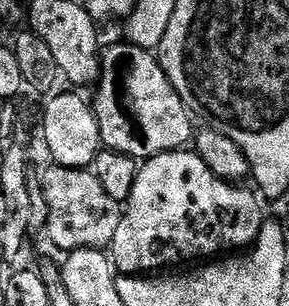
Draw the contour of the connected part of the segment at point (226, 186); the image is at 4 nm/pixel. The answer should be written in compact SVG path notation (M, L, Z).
M194 151L162 153L146 158L133 183L133 191L125 202L119 234L109 246L116 270L123 275L151 275L156 271L170 270L167 269L170 265L183 265L186 261L203 263L220 255L250 249L263 230L265 216L258 199L243 188L247 187L240 187L213 175L213 171L209 171L207 164Z

